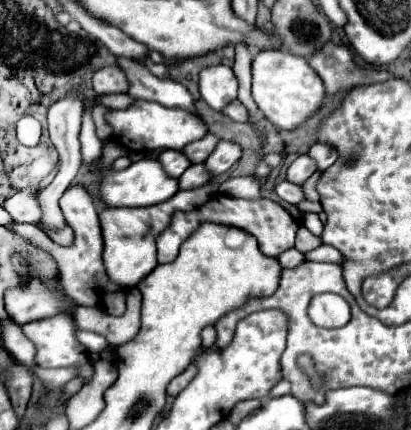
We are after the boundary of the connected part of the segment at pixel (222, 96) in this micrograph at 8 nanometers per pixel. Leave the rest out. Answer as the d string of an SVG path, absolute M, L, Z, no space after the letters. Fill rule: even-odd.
M211 66L199 74L199 90L213 110L223 110L237 98L237 78L229 66Z

